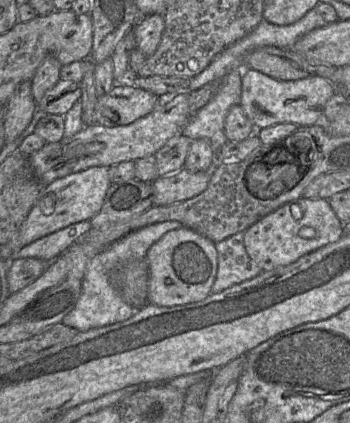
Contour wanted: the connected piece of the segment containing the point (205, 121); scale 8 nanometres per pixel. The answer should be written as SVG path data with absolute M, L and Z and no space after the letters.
M235 69L221 79L215 95L192 114L181 132L182 135L190 140L207 139L215 150L228 141L224 130L225 119L232 106L240 105L242 72L241 69Z

